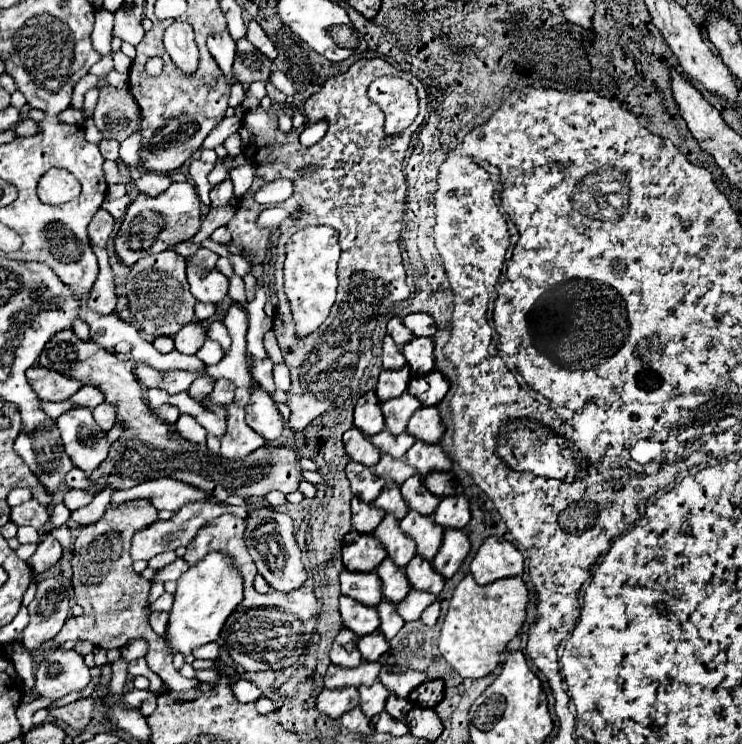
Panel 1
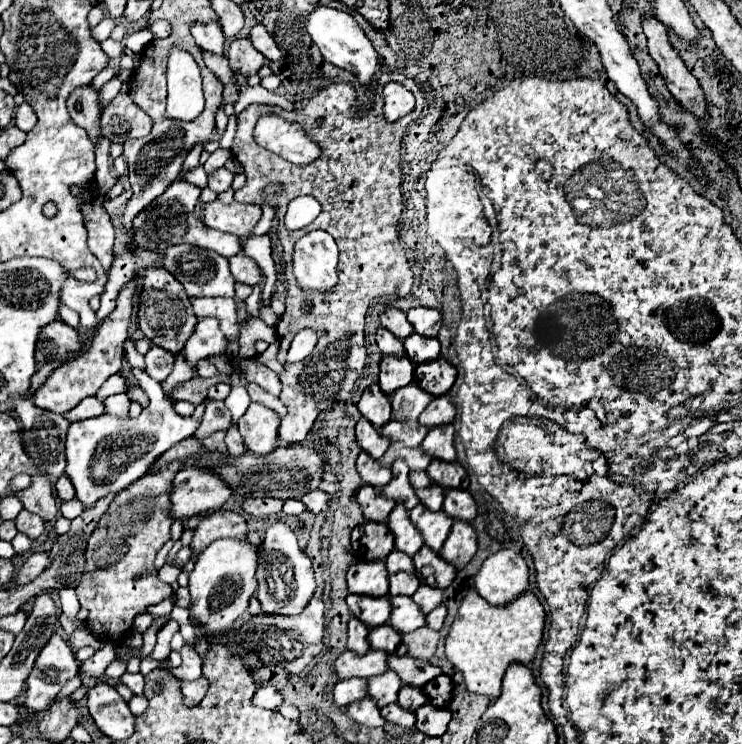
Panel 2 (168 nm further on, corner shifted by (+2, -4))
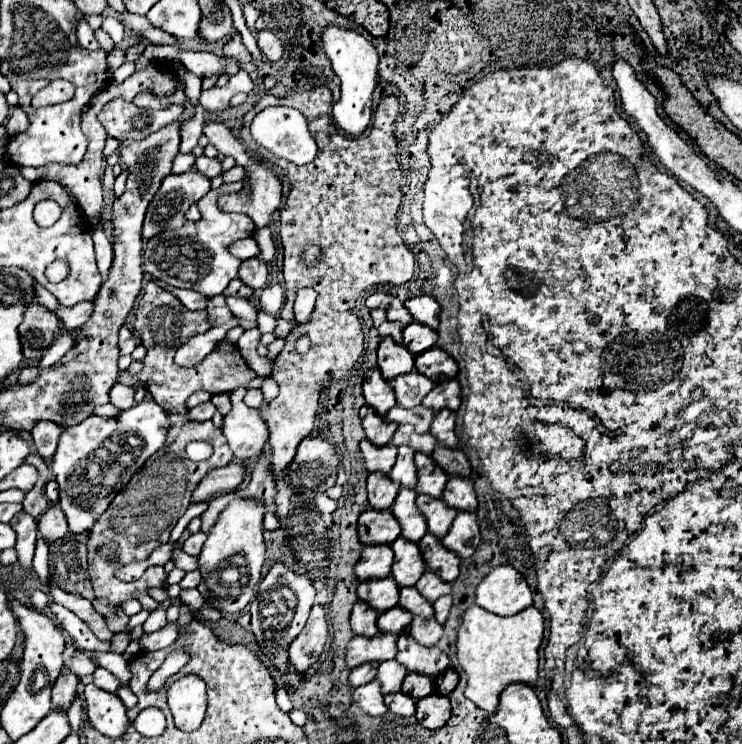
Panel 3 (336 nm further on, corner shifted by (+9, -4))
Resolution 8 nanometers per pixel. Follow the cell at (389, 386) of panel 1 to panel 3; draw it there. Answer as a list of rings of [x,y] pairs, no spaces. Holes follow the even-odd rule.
[[[384,338],[378,346],[378,368],[386,380],[392,380],[400,374],[408,374],[414,368],[414,356],[402,344],[396,344],[392,338]]]

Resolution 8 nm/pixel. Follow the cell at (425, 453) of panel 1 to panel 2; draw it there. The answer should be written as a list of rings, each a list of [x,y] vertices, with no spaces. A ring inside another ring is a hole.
[[[443,424],[443,426],[435,426],[429,430],[427,438],[423,440],[421,448],[431,454],[433,458],[445,460],[445,462],[453,462],[455,460],[455,446],[453,446],[453,424]]]

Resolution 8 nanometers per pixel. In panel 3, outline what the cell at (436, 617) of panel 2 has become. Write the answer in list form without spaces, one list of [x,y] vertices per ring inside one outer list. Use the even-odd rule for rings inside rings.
[[[442,596],[442,598],[438,598],[436,602],[432,602],[436,622],[440,622],[440,624],[444,624],[444,622],[446,622],[448,612],[450,612],[450,606],[452,606],[452,598],[450,598],[450,596]]]

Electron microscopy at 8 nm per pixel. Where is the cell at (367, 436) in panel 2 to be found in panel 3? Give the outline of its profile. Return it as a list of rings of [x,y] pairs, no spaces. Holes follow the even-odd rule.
[[[368,406],[360,408],[360,420],[362,420],[362,428],[364,428],[366,438],[370,442],[374,442],[376,446],[386,446],[398,428],[398,424],[386,422],[382,416],[376,416],[376,412]]]

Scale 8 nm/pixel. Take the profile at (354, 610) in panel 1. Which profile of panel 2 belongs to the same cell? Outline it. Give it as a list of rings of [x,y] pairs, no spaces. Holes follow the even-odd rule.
[[[349,594],[347,604],[349,604],[355,618],[359,618],[361,622],[365,622],[367,626],[373,626],[373,628],[381,626],[391,616],[389,594],[383,598],[365,596],[365,594]]]

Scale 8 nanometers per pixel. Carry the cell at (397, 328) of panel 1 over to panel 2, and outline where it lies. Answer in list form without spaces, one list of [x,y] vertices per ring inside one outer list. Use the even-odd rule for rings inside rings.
[[[387,306],[383,312],[381,312],[381,324],[391,330],[397,338],[407,338],[411,332],[413,332],[413,324],[407,320],[407,314],[399,308],[393,308],[393,306]]]

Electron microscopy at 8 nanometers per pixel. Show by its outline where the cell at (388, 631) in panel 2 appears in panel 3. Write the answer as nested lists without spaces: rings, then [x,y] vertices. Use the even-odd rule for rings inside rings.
[[[394,606],[392,610],[386,610],[378,618],[378,630],[380,632],[390,632],[390,634],[402,634],[406,626],[412,622],[412,614]]]

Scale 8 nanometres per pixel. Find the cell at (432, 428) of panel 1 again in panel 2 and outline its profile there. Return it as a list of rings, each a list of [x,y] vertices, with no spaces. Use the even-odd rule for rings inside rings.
[[[443,394],[443,396],[435,396],[429,406],[421,412],[419,416],[419,422],[427,424],[427,426],[441,426],[441,424],[447,424],[447,422],[453,422],[455,418],[455,406],[451,402],[451,396],[449,394]]]

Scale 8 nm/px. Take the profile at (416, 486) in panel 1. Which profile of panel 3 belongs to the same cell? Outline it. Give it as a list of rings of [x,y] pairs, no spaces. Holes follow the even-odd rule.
[[[416,454],[414,456],[414,462],[416,462],[416,468],[418,468],[416,494],[428,494],[432,498],[440,498],[442,496],[442,490],[446,486],[448,476],[426,454]]]

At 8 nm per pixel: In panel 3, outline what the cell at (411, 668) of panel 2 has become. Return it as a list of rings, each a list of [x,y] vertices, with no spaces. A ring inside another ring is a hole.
[[[408,634],[398,636],[396,662],[400,662],[408,672],[438,676],[448,668],[448,656],[436,648],[420,646]]]

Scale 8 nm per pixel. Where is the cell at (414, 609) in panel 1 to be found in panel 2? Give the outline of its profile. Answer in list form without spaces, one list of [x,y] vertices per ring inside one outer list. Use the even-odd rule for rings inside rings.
[[[421,584],[419,590],[411,598],[421,606],[423,614],[429,614],[435,606],[439,606],[443,602],[443,590],[427,586],[427,584]]]

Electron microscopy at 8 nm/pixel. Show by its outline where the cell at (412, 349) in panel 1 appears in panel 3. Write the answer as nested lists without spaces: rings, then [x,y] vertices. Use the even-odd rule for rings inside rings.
[[[412,322],[404,328],[404,346],[414,354],[422,354],[426,350],[430,350],[434,344],[436,344],[436,332],[430,330],[428,326],[424,324],[418,324],[418,322]]]

